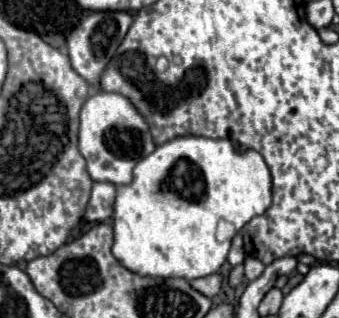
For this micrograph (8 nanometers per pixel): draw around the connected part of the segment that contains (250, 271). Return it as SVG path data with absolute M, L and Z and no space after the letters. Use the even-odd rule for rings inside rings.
M248 257L248 259L244 261L244 275L246 275L248 281L254 281L262 271L264 271L264 265L262 265L260 259Z

